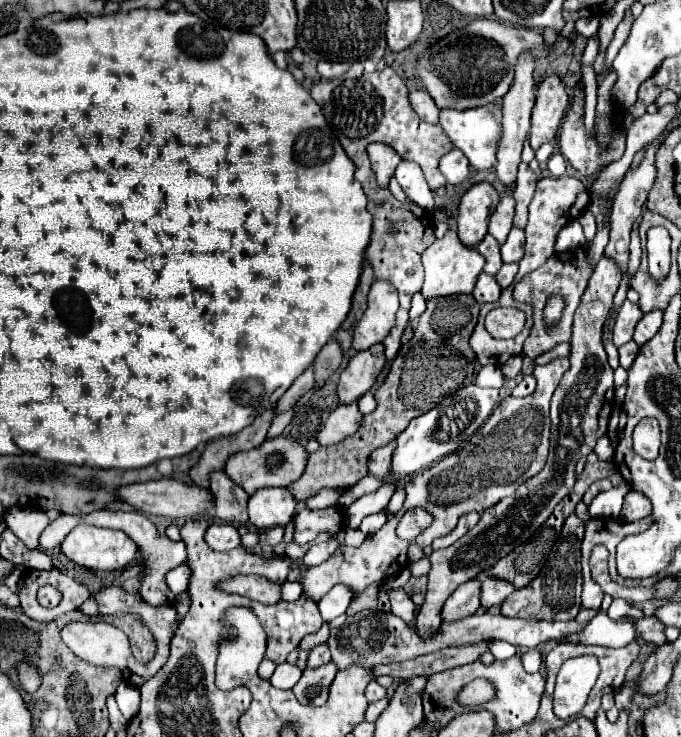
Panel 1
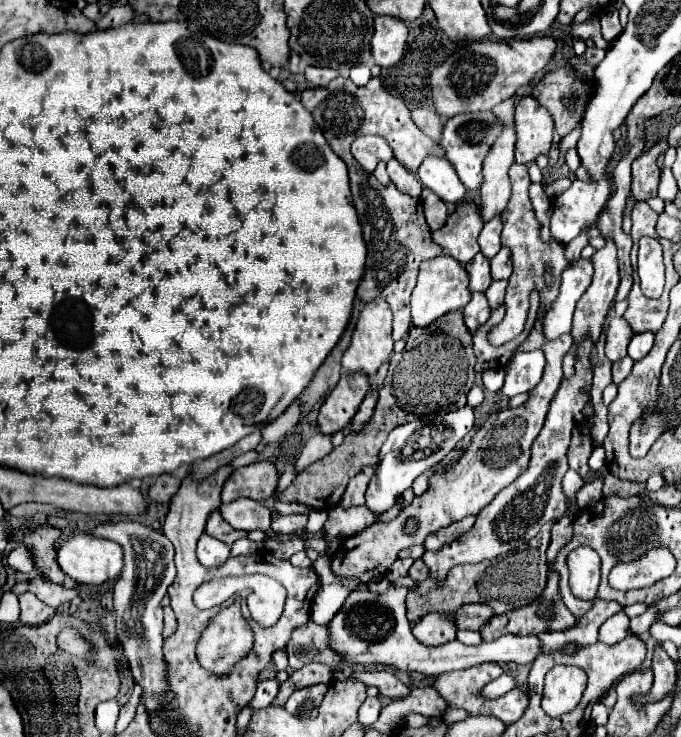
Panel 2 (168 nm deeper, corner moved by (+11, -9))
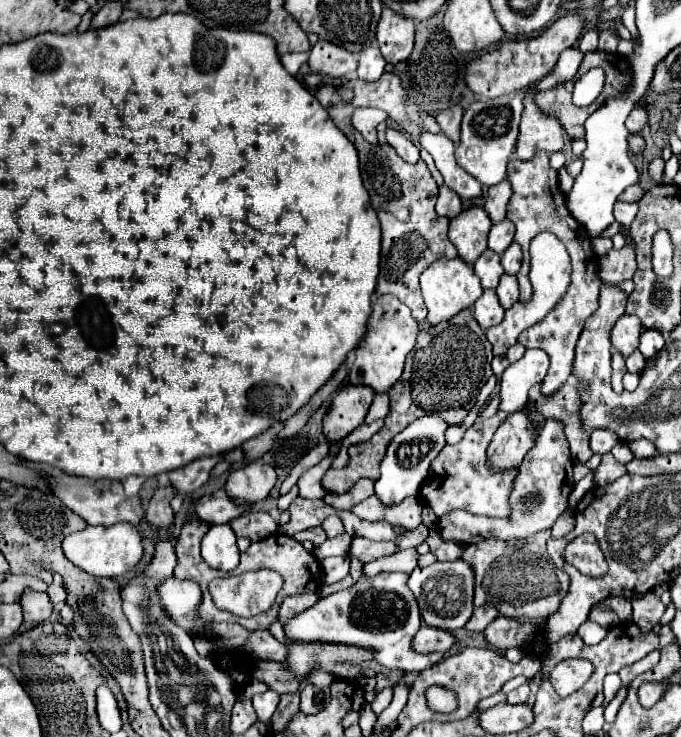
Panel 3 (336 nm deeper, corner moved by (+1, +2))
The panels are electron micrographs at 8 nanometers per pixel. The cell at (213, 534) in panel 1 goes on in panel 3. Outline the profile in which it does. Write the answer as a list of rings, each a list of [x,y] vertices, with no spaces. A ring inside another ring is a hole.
[[[211,525],[201,543],[201,555],[211,569],[233,571],[239,565],[239,549],[233,529],[225,525]]]

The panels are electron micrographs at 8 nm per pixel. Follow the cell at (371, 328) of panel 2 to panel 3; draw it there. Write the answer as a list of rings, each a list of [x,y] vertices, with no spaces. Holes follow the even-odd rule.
[[[395,295],[377,297],[377,301],[373,303],[367,335],[363,343],[357,347],[357,359],[349,373],[349,383],[367,385],[375,393],[387,393],[391,385],[397,383],[397,379],[401,377],[405,359],[409,351],[415,347],[417,333],[419,333],[419,323],[411,317],[411,309],[407,309],[407,305],[403,305]]]

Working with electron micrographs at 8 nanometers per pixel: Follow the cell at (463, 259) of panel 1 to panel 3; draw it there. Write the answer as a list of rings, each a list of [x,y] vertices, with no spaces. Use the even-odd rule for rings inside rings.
[[[461,257],[437,259],[433,265],[429,265],[421,275],[421,289],[423,289],[425,305],[429,309],[429,315],[427,315],[429,325],[449,321],[457,313],[461,313],[463,309],[469,309],[483,293],[481,281],[473,273],[473,265],[467,265]]]

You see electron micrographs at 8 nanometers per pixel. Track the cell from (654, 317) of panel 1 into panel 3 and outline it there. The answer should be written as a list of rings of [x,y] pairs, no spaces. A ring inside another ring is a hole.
[[[647,329],[647,331],[643,331],[643,335],[641,335],[639,351],[643,353],[645,359],[651,359],[651,357],[655,357],[655,355],[663,349],[663,345],[665,345],[663,335],[661,335],[659,331],[655,331],[655,329]]]

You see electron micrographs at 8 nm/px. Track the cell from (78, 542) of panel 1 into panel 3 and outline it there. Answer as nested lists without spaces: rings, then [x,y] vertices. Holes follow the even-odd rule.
[[[117,523],[111,527],[85,527],[83,531],[71,533],[63,541],[63,551],[67,559],[83,569],[85,573],[91,573],[95,577],[121,577],[129,573],[143,557],[143,545],[137,529],[129,523]]]

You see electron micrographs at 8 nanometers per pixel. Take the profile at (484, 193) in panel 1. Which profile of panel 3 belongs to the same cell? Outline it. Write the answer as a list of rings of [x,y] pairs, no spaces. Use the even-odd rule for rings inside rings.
[[[469,207],[451,219],[449,241],[455,245],[459,257],[465,263],[473,265],[487,249],[487,235],[491,225],[493,223],[483,207]]]

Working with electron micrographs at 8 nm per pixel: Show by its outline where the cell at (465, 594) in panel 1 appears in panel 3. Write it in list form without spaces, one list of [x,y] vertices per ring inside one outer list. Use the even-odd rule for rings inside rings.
[[[423,625],[417,631],[417,635],[413,637],[411,647],[415,649],[415,653],[433,653],[433,651],[445,653],[453,643],[455,643],[455,639],[445,629],[435,629],[435,627]]]

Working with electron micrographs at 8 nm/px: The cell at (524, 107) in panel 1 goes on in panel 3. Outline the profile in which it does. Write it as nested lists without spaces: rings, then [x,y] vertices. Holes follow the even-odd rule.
[[[507,179],[489,189],[487,201],[485,201],[485,211],[489,213],[493,223],[505,219],[505,209],[507,209],[509,197],[511,197],[511,183]]]

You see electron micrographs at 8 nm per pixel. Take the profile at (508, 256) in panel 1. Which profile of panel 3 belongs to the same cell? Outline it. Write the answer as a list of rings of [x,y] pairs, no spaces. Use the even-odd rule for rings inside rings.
[[[511,243],[509,249],[501,255],[501,265],[505,267],[507,275],[517,275],[521,269],[521,249],[517,243]]]

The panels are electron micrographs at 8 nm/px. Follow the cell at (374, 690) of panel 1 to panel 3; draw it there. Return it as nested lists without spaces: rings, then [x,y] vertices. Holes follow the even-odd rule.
[[[387,687],[387,689],[383,689],[383,691],[379,691],[379,693],[375,695],[373,703],[371,703],[373,711],[379,715],[383,709],[387,709],[387,705],[391,703],[391,697],[393,697],[393,691],[391,691],[389,687]]]

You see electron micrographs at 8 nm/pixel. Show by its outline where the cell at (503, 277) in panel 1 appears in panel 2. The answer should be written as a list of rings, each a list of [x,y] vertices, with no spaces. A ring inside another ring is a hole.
[[[493,280],[493,282],[491,282],[491,286],[489,286],[487,292],[485,292],[491,308],[497,308],[497,306],[503,304],[505,288],[507,288],[507,280]]]

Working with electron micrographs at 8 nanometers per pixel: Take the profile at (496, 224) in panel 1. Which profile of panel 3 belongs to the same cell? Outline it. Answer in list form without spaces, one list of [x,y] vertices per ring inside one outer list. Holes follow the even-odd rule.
[[[509,219],[493,225],[489,233],[489,249],[501,255],[513,243],[513,233],[515,233],[515,227],[511,225]]]

